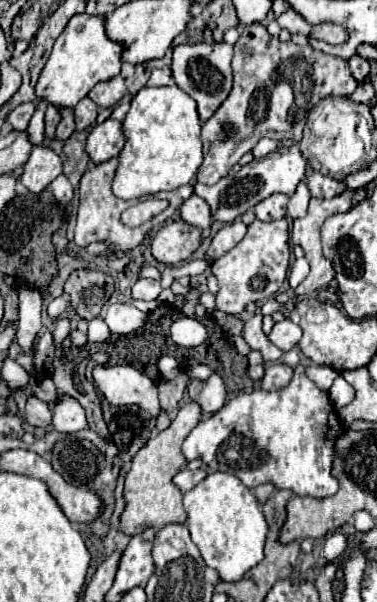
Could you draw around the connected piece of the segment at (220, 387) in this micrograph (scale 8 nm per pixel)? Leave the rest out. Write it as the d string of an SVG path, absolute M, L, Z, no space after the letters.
M214 371L206 381L192 379L188 383L188 395L196 401L204 413L216 413L226 403L226 385L218 371Z

